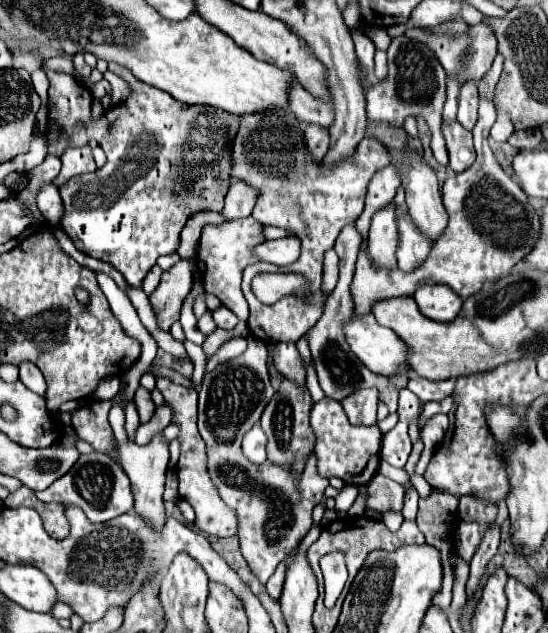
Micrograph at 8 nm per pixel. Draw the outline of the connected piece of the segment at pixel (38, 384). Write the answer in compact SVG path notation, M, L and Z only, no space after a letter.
M22 362L18 368L20 368L20 382L22 382L26 388L30 388L32 392L44 396L44 394L46 394L46 382L44 382L42 372L40 372L32 362L28 362L28 364Z

